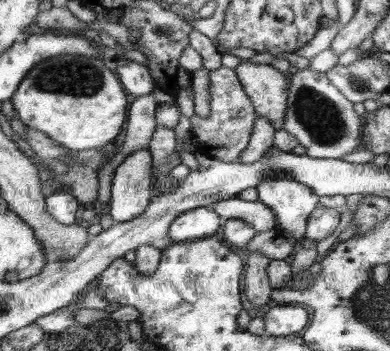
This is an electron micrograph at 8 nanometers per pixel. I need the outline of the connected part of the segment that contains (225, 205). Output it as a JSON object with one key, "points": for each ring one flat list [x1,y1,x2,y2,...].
{"points":[[234,196,214,204,212,210,216,211,223,221,244,220,256,230,256,233,274,230,276,227,276,217,274,217,272,209,259,200,245,201]]}

